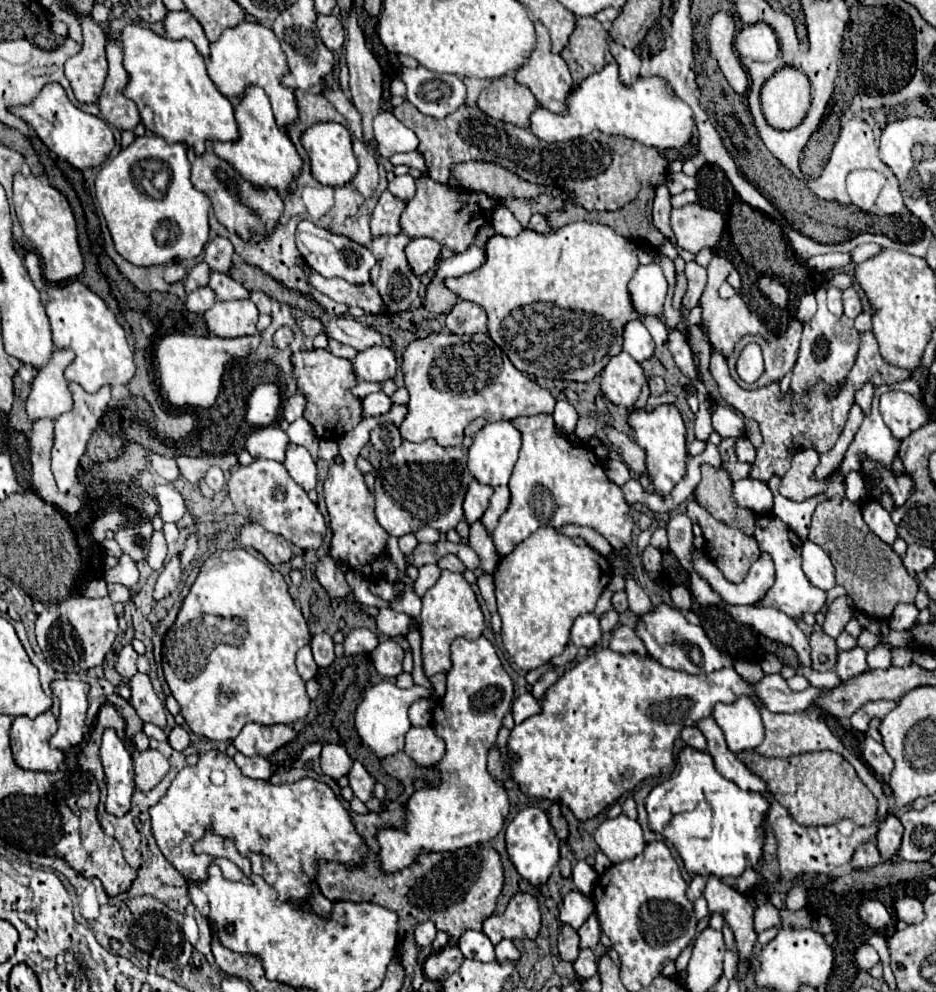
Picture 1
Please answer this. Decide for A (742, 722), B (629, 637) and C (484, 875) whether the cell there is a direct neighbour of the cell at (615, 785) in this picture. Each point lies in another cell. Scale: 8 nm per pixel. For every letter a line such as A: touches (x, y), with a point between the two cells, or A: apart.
A: touches (734, 700)
B: touches (626, 653)
C: apart

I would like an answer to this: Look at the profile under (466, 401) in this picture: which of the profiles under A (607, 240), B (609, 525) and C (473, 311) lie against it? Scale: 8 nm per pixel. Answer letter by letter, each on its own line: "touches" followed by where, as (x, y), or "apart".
A: touches (508, 357)
B: touches (531, 415)
C: touches (465, 333)

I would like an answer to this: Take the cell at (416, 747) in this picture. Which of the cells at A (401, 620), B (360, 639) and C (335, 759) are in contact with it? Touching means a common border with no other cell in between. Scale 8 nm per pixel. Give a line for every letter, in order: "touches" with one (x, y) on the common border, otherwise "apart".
A: apart
B: apart
C: apart

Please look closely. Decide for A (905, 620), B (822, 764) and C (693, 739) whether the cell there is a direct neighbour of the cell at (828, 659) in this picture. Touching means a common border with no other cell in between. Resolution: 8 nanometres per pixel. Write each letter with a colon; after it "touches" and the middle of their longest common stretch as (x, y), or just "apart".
A: apart
B: apart
C: apart

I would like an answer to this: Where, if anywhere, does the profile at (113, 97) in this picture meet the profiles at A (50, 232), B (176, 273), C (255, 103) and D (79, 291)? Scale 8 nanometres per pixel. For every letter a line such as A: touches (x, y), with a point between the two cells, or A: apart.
A: apart
B: apart
C: apart
D: apart

